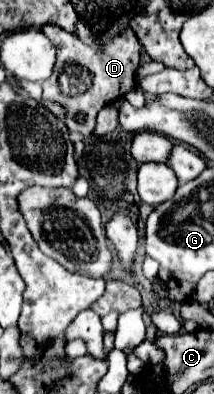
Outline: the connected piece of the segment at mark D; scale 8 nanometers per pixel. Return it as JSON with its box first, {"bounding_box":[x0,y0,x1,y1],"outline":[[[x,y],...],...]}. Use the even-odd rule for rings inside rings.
{"bounding_box":[41,25,141,135],"outline":[[[43,25],[41,31],[57,47],[57,69],[47,81],[43,81],[43,99],[57,101],[67,107],[67,127],[71,131],[91,135],[91,131],[95,129],[95,117],[103,109],[103,105],[113,103],[135,89],[137,69],[141,65],[141,43],[131,27],[111,37],[99,37],[101,49],[93,49],[75,33],[69,33],[57,25]],[[77,113],[85,117],[81,123],[77,121]]]}

